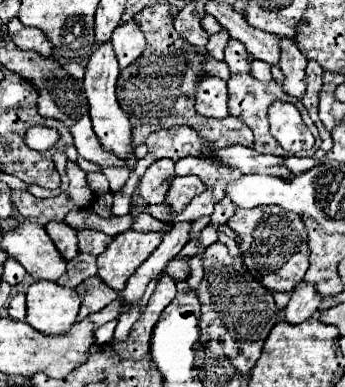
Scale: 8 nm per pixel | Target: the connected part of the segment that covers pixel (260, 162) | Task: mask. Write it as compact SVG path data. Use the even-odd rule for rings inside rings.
M236 144L220 150L210 150L208 154L218 158L220 162L226 162L226 166L238 168L242 174L268 174L268 176L280 176L284 180L290 180L294 176L286 166L282 166L280 156L258 154L254 152L254 148Z

